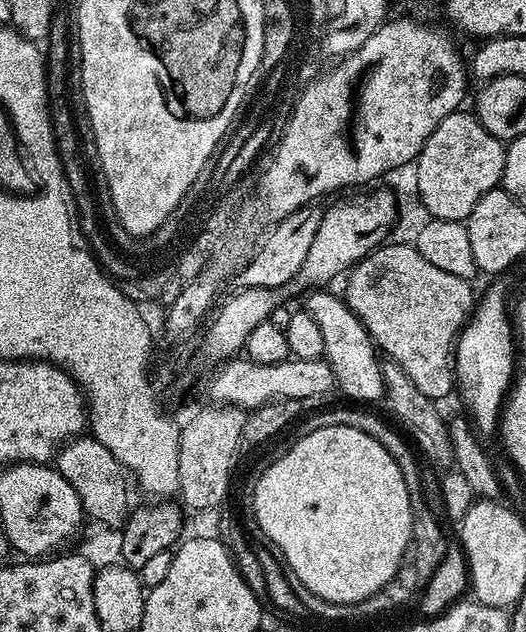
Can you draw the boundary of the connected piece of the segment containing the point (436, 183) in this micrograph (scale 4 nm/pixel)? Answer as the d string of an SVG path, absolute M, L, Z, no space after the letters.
M455 112L448 115L442 123L428 136L424 148L418 153L418 195L422 198L422 204L427 206L431 218L440 220L456 220L457 222L469 218L472 208L476 208L476 200L484 196L488 191L495 189L501 183L504 172L504 160L506 159L506 146L473 113Z

